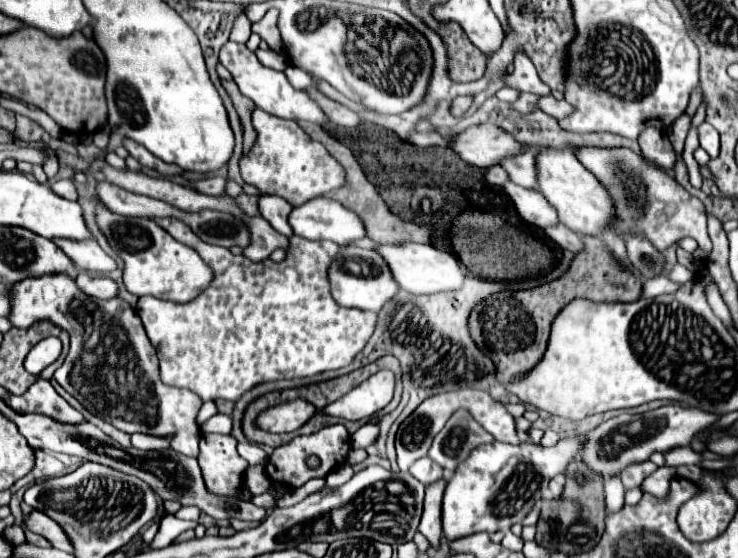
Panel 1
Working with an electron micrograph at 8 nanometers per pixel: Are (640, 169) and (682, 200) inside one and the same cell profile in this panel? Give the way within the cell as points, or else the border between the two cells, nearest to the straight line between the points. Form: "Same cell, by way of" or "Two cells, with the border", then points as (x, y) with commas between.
Same cell, by way of (659, 187)

